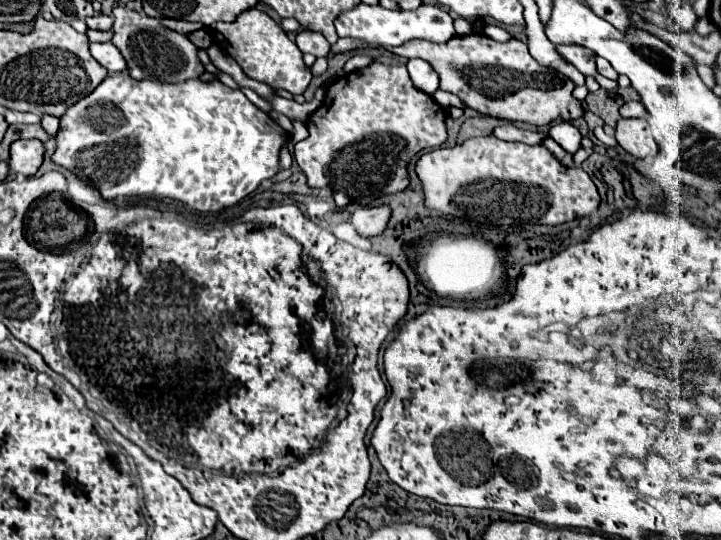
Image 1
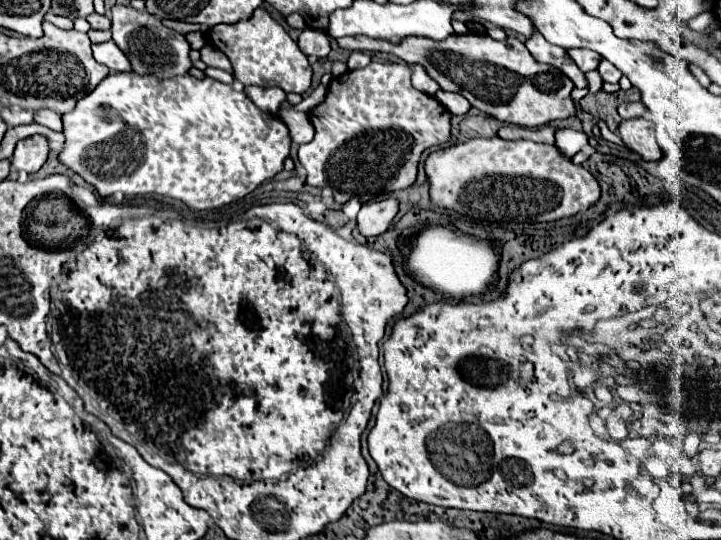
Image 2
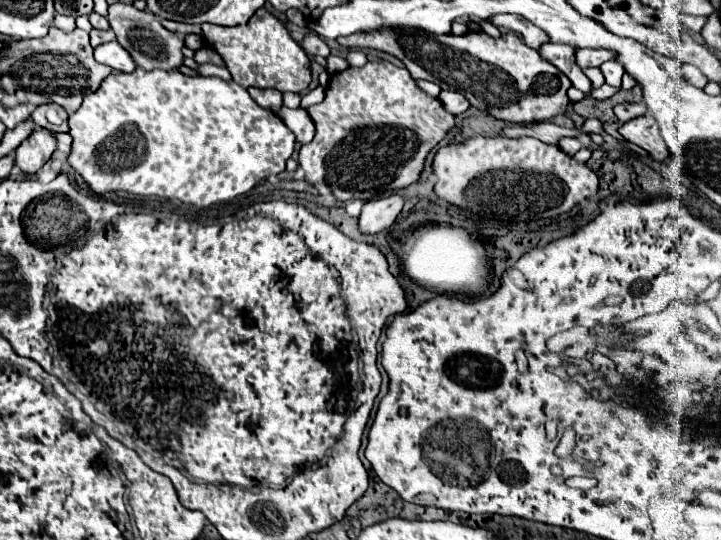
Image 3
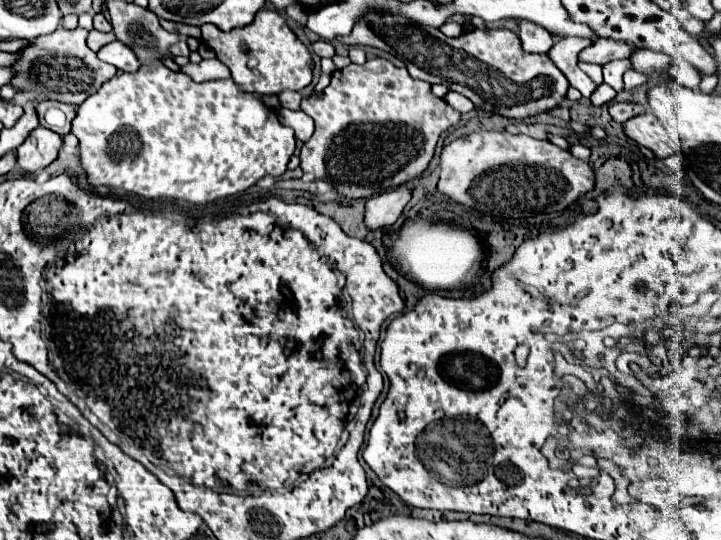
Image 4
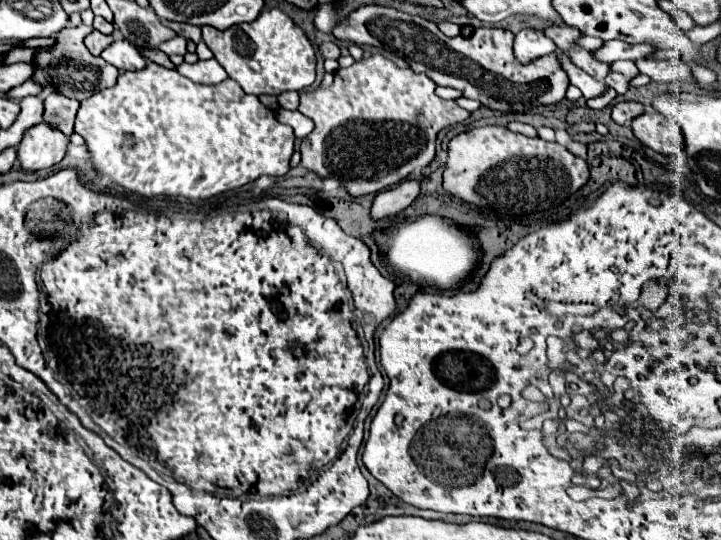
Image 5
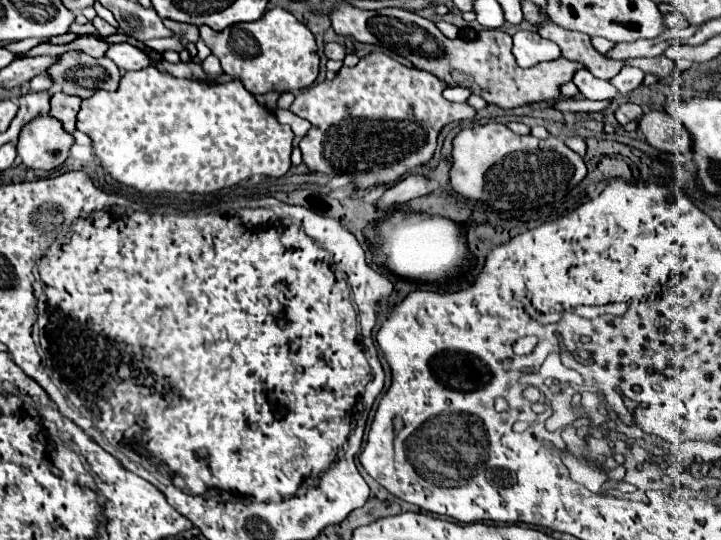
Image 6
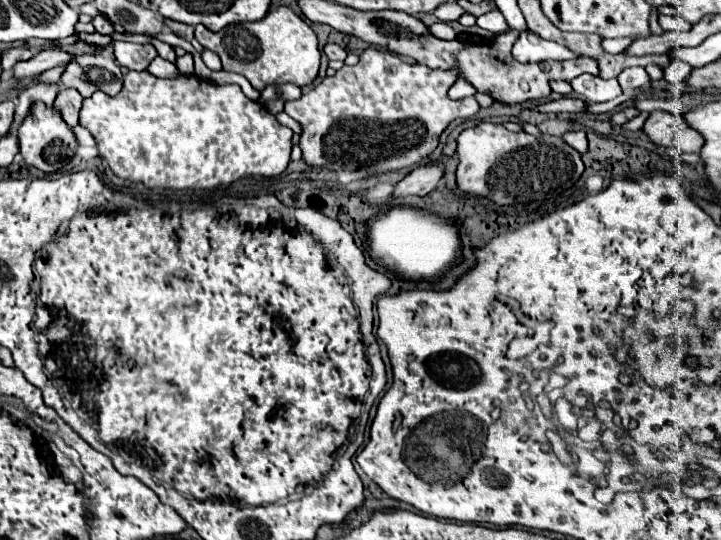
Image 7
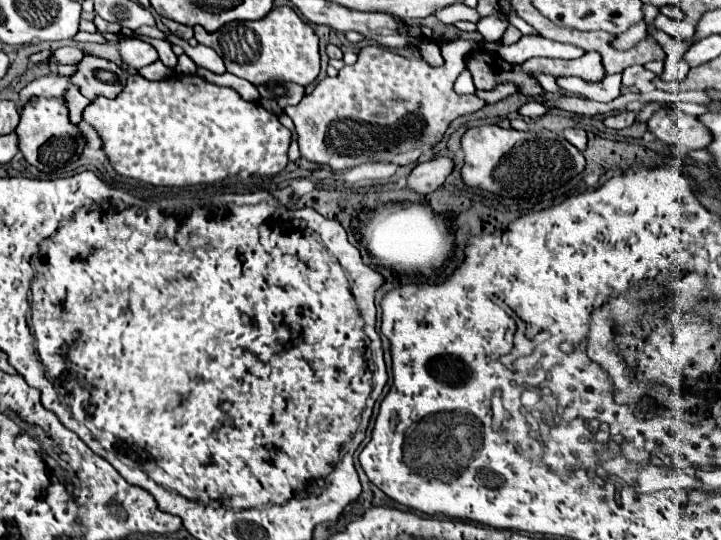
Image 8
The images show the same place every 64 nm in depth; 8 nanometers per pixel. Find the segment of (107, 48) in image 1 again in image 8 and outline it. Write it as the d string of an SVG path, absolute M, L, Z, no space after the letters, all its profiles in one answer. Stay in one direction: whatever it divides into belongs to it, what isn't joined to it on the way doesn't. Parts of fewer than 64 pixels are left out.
M128 38L128 40L120 42L120 54L122 54L124 64L128 64L136 70L158 60L158 52L154 50L154 46L150 46L148 42L144 42L140 38Z

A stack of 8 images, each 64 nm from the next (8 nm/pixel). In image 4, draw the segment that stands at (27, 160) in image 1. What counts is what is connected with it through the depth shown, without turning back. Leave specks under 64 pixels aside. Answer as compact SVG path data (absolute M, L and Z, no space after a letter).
M38 126L28 134L24 144L20 144L20 148L16 150L18 166L24 172L36 172L40 168L46 168L58 158L60 148L62 148L62 136L44 126Z

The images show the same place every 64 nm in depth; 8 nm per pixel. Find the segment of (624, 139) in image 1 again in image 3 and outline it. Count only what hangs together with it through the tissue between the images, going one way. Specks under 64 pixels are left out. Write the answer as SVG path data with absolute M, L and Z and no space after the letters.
M640 116L640 118L628 120L626 124L620 126L620 134L628 142L644 148L654 160L666 160L670 156L670 150L662 140L658 124L652 116Z

